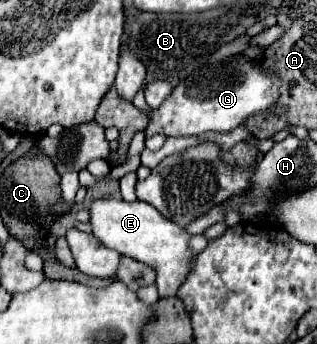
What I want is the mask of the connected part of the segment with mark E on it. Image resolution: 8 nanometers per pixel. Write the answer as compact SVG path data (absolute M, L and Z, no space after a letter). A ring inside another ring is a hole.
M115 197L93 199L89 207L89 223L95 239L99 239L105 247L117 251L119 255L127 255L145 265L151 265L157 271L155 283L159 297L173 297L187 279L187 273L191 273L191 265L195 261L189 251L191 235L187 235L183 227L161 217L159 211L155 211L153 205L147 205L145 201L129 203Z

